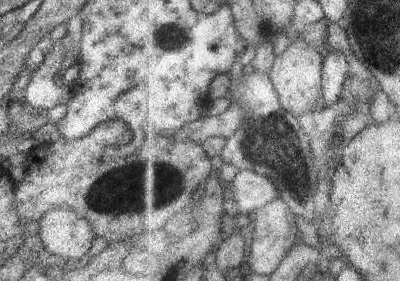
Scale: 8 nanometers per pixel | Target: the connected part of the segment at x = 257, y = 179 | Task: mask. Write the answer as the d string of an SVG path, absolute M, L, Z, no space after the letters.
M255 170L240 172L234 186L241 214L254 213L254 210L258 210L264 204L282 199L279 182Z

